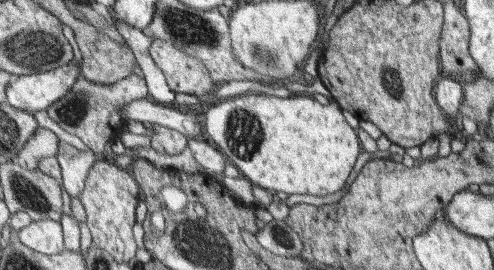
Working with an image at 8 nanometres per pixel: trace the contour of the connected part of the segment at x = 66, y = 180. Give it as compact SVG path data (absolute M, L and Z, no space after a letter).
M58 140L56 156L61 167L61 183L64 189L68 192L70 198L78 198L84 190L89 169L102 156L97 155L92 150L78 150L62 140Z

